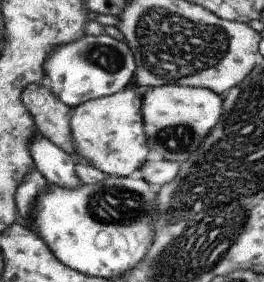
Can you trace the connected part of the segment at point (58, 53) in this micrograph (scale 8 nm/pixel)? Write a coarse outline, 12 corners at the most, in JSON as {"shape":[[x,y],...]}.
{"shape":[[82,34],[44,60],[70,108],[132,87],[127,43]]}

